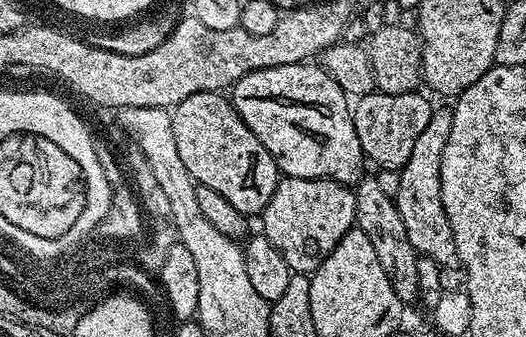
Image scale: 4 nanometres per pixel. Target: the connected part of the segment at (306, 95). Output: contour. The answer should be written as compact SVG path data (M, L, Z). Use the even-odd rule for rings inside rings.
M305 61L298 62L297 64L285 64L281 68L265 68L257 72L249 72L249 76L241 76L241 80L235 82L235 85L229 91L229 97L235 106L235 110L241 116L241 120L245 120L245 124L251 129L253 136L257 136L257 140L261 140L261 144L265 144L269 156L273 156L273 160L286 177L327 178L331 182L355 184L364 173L365 159L363 157L363 149L361 148L361 140L357 140L357 128L353 128L353 120L351 119L352 107L349 105L348 95L344 94L343 89L324 72L322 65L311 65L313 64L310 61Z

